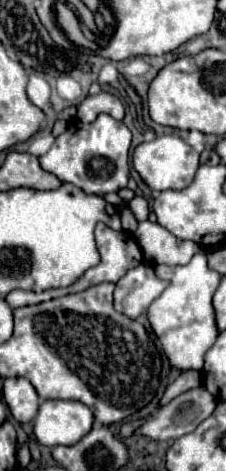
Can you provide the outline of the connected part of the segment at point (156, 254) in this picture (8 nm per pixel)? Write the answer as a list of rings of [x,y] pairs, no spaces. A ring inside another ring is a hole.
[[[148,220],[138,224],[134,238],[144,254],[144,260],[150,264],[186,264],[196,252],[200,252],[196,242],[186,240],[178,246],[178,240],[166,228]]]

